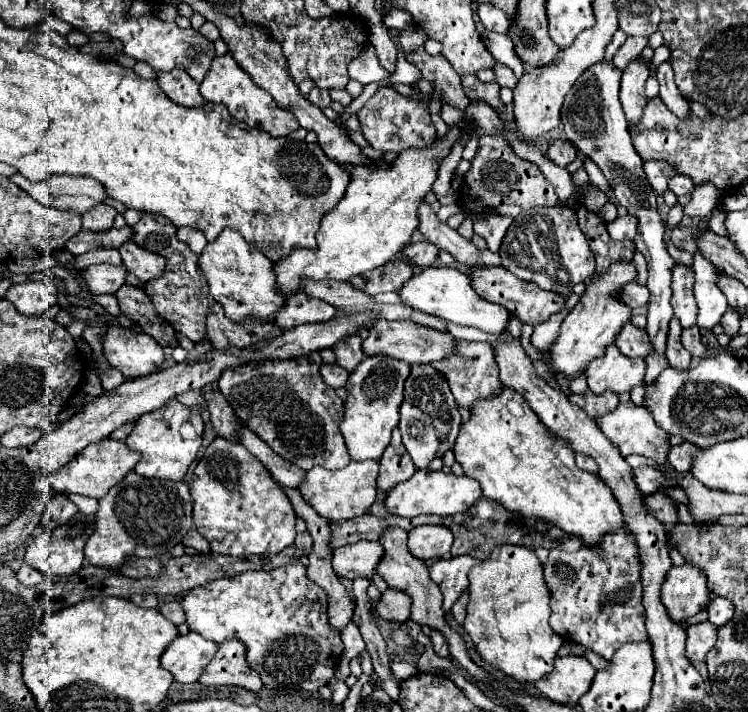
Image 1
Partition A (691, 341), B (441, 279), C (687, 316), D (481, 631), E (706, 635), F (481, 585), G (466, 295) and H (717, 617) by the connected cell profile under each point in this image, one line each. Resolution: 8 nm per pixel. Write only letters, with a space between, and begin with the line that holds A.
A
B G
C
D F
E
H

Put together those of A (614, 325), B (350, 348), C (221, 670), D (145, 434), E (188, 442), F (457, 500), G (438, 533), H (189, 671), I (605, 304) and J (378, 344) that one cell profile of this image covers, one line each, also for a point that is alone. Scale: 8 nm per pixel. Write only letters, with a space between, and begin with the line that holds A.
A I
B
C
D E
F
G
H
J

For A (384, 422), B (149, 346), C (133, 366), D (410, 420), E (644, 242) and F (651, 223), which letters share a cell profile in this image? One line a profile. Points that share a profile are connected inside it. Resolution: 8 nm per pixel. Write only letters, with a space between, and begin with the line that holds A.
A
B C
D
E F

